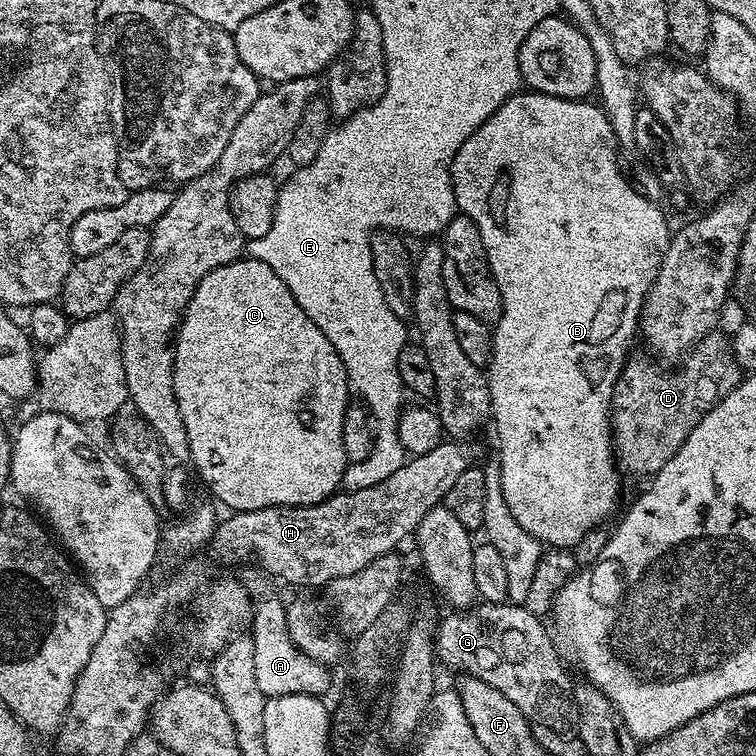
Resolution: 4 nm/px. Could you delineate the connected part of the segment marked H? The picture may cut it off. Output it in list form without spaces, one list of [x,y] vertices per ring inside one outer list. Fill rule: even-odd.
[[[444,440],[430,452],[417,454],[405,461],[397,473],[383,482],[363,490],[332,493],[320,503],[304,507],[263,507],[262,510],[235,512],[217,523],[208,551],[218,560],[230,562],[242,559],[247,552],[255,554],[261,566],[270,574],[292,586],[325,587],[330,581],[357,573],[382,554],[393,552],[406,537],[411,537],[418,522],[432,508],[439,507],[464,470],[473,465],[472,452],[462,440]]]

